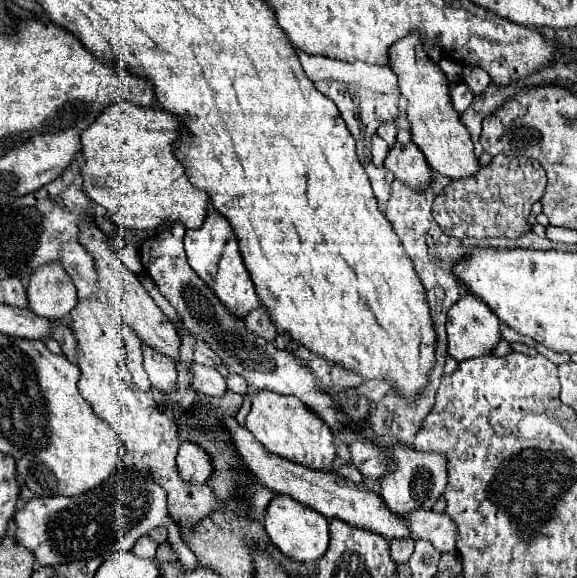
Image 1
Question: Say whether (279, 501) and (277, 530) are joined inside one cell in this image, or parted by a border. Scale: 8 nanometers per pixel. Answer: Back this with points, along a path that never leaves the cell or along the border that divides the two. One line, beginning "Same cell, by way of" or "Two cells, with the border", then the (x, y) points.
Same cell, by way of (274, 505)

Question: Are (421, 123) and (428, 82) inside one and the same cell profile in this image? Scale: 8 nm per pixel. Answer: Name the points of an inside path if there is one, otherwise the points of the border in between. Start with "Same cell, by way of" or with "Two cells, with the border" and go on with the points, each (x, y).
Same cell, by way of (417, 105)

